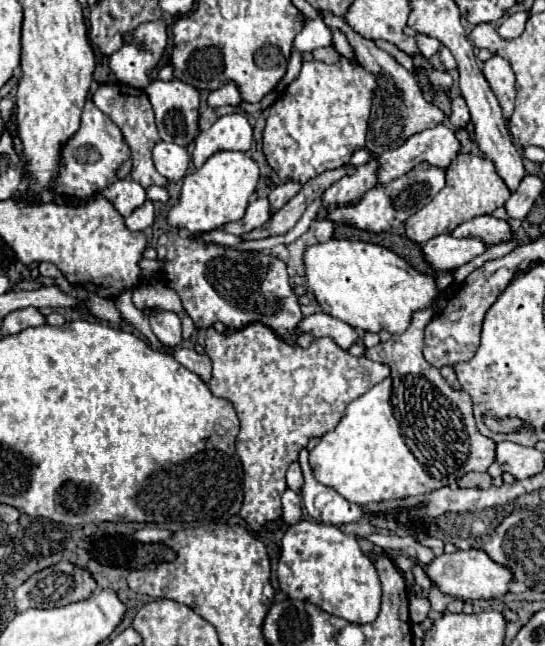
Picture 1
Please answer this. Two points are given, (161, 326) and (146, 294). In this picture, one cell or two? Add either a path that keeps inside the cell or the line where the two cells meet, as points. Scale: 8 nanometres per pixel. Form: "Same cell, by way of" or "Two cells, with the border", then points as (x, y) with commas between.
Two cells, with the border (149, 312), (175, 312), (180, 317), (181, 320), (183, 340)

